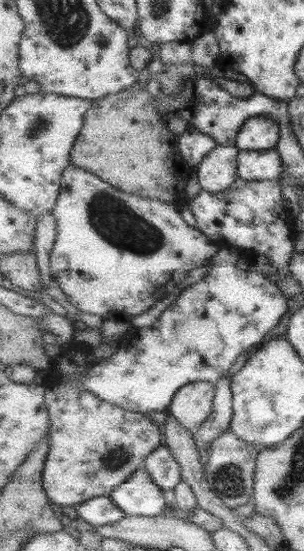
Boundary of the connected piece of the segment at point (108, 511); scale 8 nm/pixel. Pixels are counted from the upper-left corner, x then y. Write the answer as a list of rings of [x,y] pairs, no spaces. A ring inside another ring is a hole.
[[[109,496],[87,500],[75,509],[78,516],[92,527],[116,524],[127,515]]]

